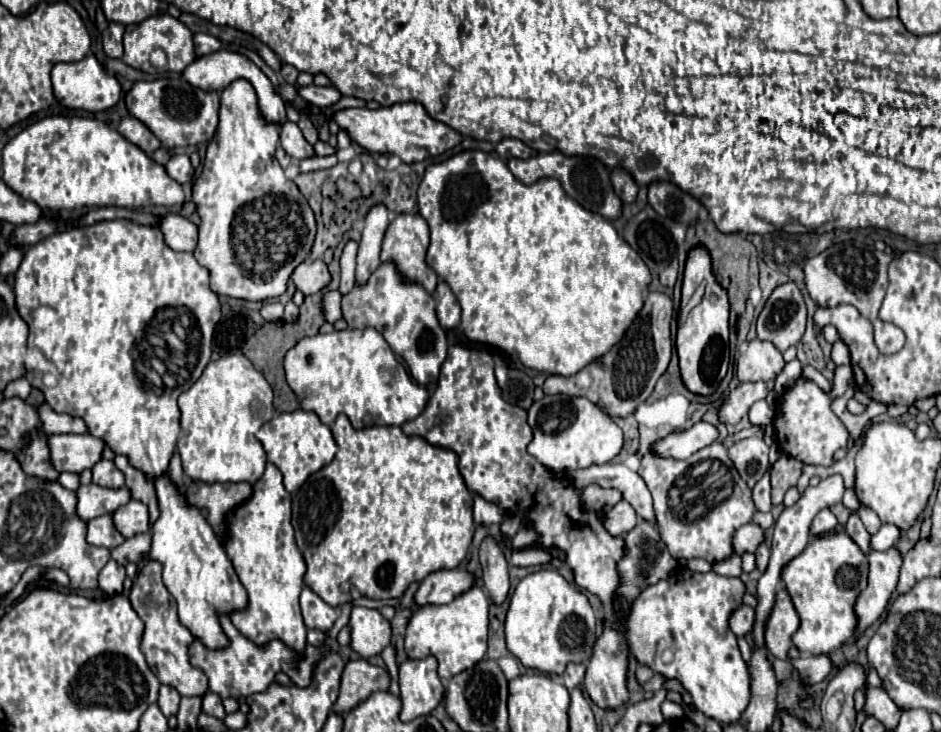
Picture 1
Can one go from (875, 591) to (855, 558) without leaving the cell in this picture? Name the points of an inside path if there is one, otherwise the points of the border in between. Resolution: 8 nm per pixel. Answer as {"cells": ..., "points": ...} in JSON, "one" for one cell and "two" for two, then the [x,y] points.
{"cells":"two","points":[[854,640],[858,627],[858,617],[854,608],[858,596],[866,589],[869,576],[869,560],[867,555]]}

